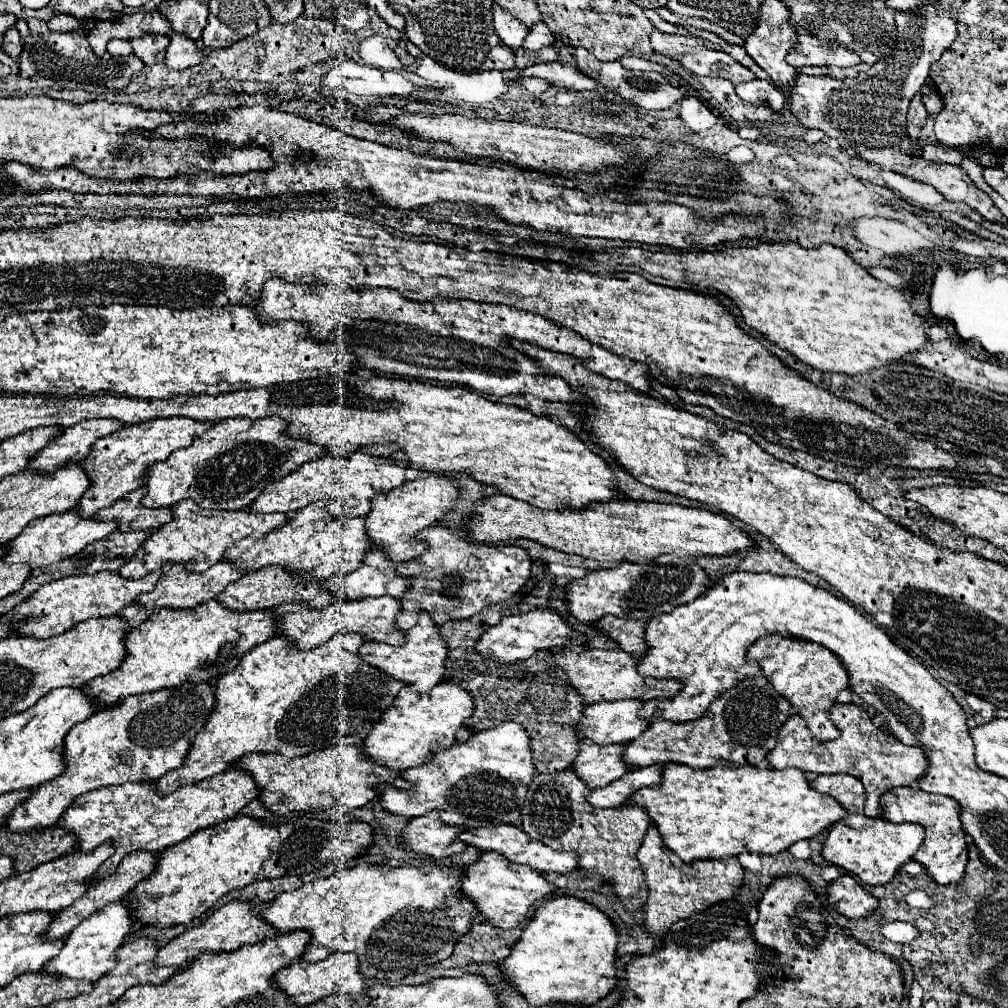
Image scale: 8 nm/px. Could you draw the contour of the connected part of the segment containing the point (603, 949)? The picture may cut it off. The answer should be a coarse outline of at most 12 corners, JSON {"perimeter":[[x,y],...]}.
{"perimeter":[[576,896],[544,902],[502,972],[532,1006],[616,988],[618,932]]}

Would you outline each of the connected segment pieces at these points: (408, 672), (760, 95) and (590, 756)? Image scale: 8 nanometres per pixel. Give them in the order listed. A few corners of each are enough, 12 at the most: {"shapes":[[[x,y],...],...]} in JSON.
{"shapes":[[[428,612],[406,644],[360,656],[424,696],[444,680],[448,644]],[[770,80],[736,86],[748,104],[768,102],[782,110],[786,96]],[[580,740],[572,768],[590,788],[632,770],[626,744]]]}

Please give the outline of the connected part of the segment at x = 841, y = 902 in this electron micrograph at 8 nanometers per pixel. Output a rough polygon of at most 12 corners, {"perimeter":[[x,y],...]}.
{"perimeter":[[850,874],[828,886],[846,918],[866,918],[878,900]]}

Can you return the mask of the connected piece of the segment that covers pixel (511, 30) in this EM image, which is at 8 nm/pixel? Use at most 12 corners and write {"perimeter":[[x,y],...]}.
{"perimeter":[[494,4],[494,28],[514,50],[522,46],[528,28]]}

